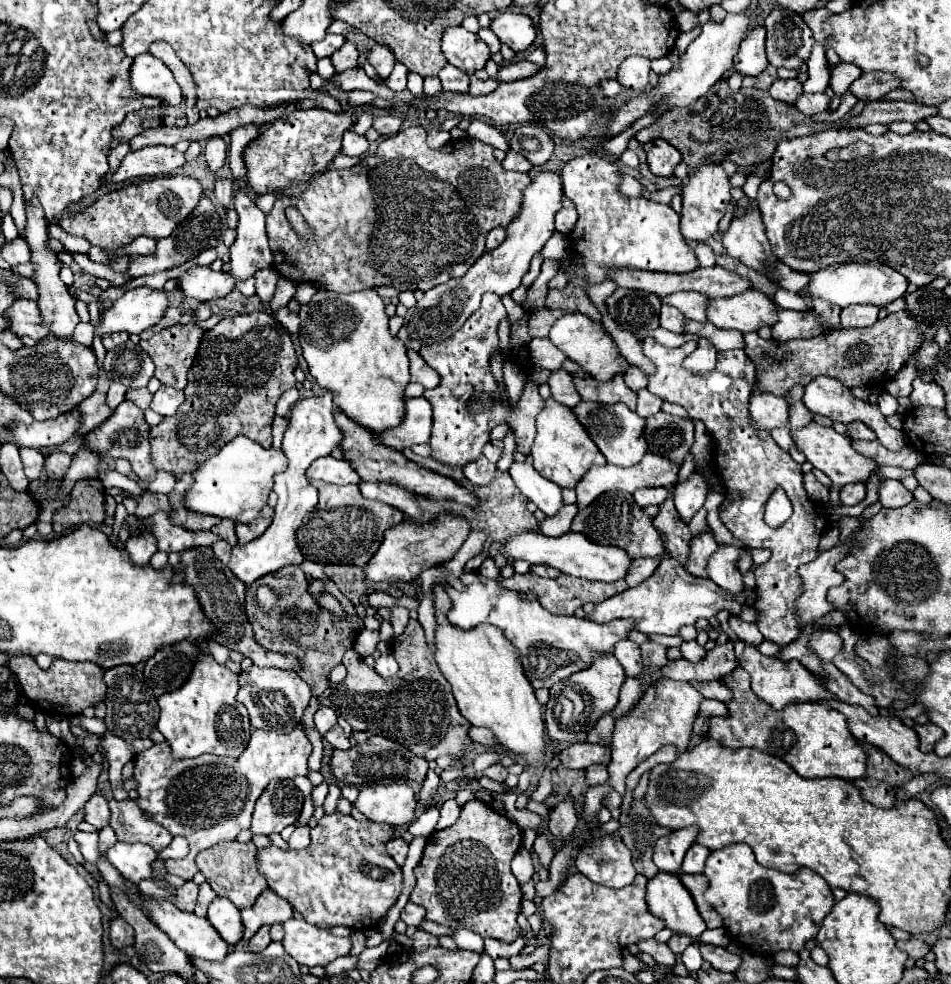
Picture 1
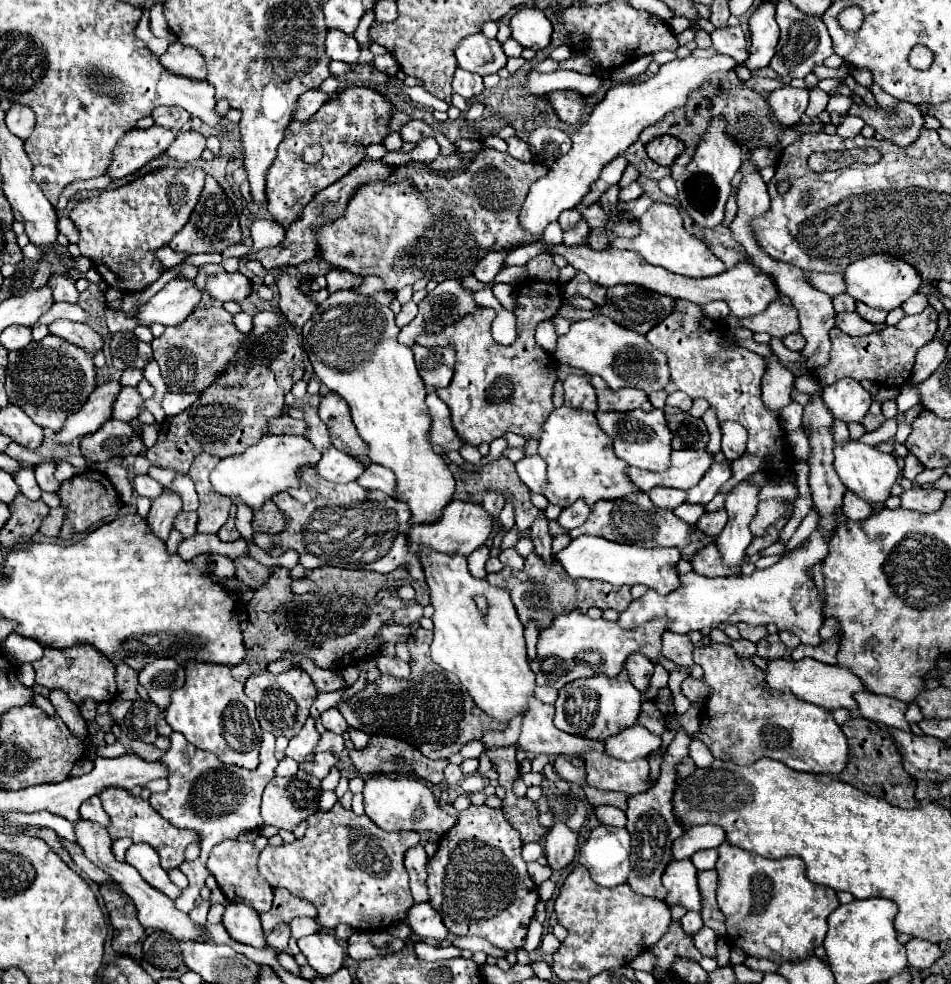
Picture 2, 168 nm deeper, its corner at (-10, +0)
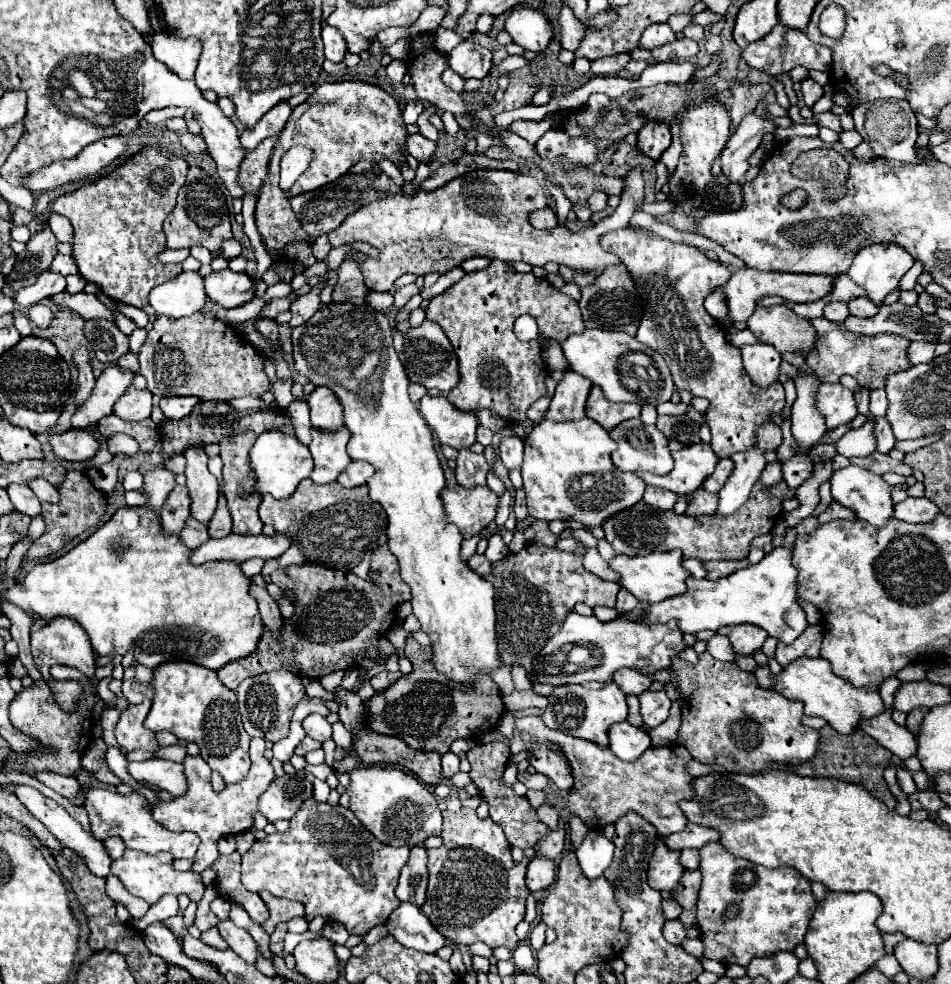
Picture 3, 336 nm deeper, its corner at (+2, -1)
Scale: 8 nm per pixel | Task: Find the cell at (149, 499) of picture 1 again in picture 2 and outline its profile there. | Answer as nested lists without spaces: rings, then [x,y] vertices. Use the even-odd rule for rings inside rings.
[[[180,512],[174,528],[180,530],[184,538],[188,538],[188,536],[196,534],[196,524],[198,524],[198,514],[196,512]]]

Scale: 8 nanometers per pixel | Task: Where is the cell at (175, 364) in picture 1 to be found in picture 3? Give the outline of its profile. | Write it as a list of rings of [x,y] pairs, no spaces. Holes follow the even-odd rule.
[[[202,311],[180,319],[156,317],[138,357],[148,389],[158,397],[196,395],[200,399],[230,401],[244,395],[260,397],[270,389],[262,357],[254,345],[234,331],[234,327]]]

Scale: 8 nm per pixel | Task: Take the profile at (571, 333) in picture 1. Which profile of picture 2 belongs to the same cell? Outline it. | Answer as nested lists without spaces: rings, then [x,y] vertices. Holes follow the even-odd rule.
[[[596,316],[584,322],[570,324],[570,332],[558,338],[554,356],[562,364],[584,370],[588,376],[602,376],[612,390],[638,388],[646,394],[664,390],[670,382],[668,358],[652,344],[646,346],[646,336],[618,326],[608,316]]]

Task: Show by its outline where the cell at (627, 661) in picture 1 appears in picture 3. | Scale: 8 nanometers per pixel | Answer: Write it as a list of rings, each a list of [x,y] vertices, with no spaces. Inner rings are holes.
[[[624,667],[624,669],[618,669],[612,679],[618,683],[618,687],[620,687],[626,695],[640,695],[640,693],[644,693],[644,691],[650,687],[650,683],[652,683],[652,679],[650,679],[648,675],[642,675],[642,673],[638,673],[636,669],[626,669],[626,667]]]

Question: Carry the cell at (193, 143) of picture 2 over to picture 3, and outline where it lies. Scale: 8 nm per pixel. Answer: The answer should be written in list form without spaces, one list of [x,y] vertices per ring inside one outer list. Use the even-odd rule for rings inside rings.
[[[184,131],[178,141],[188,153],[204,153],[206,151],[206,143],[204,143],[202,135],[192,135],[190,131]]]

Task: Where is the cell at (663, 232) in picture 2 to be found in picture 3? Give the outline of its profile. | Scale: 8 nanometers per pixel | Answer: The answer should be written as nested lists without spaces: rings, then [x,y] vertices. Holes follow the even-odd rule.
[[[646,229],[612,231],[602,235],[600,243],[602,249],[622,259],[644,301],[644,317],[636,339],[664,357],[678,391],[686,389],[710,401],[706,423],[712,429],[710,445],[714,453],[718,457],[730,457],[736,451],[752,449],[758,427],[772,421],[772,413],[782,411],[784,387],[782,383],[774,383],[770,389],[758,389],[744,373],[740,349],[728,343],[722,325],[710,317],[702,305],[708,293],[728,281],[730,271],[718,261],[708,259],[700,249],[672,243]],[[670,293],[676,293],[682,301],[668,299]]]

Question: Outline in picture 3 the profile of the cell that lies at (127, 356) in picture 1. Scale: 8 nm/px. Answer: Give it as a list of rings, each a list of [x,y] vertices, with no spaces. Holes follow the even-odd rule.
[[[86,321],[84,335],[94,351],[94,357],[102,363],[116,363],[118,357],[126,355],[128,349],[128,335],[124,335],[114,323],[110,321]]]

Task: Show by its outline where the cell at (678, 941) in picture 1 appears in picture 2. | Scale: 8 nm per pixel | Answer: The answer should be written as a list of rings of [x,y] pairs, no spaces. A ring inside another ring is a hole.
[[[686,912],[684,914],[684,918],[680,920],[680,924],[682,924],[682,928],[684,928],[684,932],[686,934],[696,934],[704,924],[702,924],[702,918],[700,918],[700,912]]]

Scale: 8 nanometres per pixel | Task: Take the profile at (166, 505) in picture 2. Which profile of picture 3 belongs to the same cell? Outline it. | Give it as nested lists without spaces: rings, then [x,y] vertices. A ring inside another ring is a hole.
[[[158,467],[156,471],[144,475],[144,493],[148,497],[146,507],[152,513],[156,513],[156,517],[160,517],[160,509],[162,509],[164,501],[168,499],[168,493],[172,491],[174,485],[176,485],[174,473],[170,473],[168,469]]]

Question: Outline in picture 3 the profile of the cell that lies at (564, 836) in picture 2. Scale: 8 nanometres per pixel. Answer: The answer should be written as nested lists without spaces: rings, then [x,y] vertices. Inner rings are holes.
[[[534,857],[528,863],[528,873],[526,873],[526,883],[530,891],[542,891],[554,883],[556,877],[556,863],[548,857]]]

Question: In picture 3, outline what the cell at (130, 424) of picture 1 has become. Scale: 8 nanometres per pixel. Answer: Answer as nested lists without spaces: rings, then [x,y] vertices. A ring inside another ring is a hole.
[[[70,429],[62,435],[52,435],[50,445],[52,451],[66,461],[88,461],[100,449],[100,441],[90,429]]]

